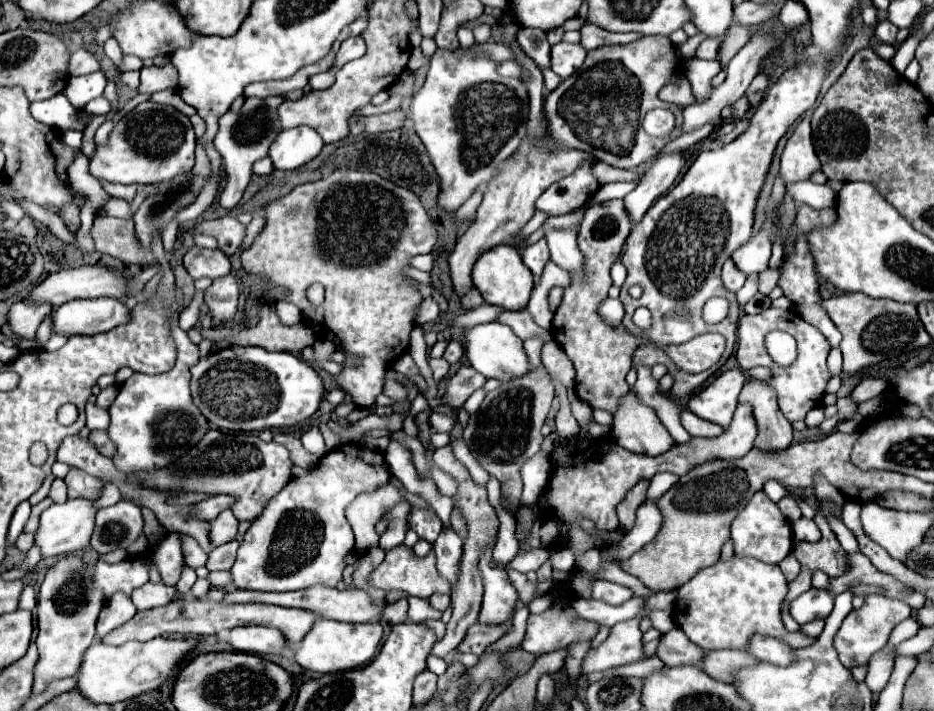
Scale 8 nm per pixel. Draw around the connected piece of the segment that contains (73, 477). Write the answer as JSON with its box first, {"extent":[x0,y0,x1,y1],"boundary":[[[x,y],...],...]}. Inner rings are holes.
{"extent":[64,468,106,500],"boundary":[[[70,468],[64,482],[68,486],[68,498],[92,498],[92,500],[100,498],[102,486],[106,484],[104,480],[90,476],[80,468]]]}

